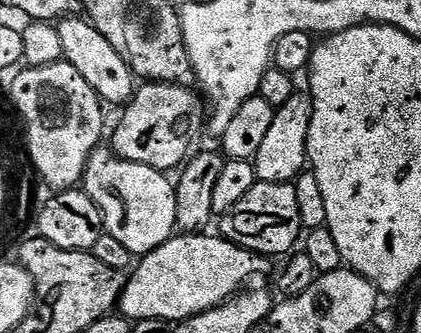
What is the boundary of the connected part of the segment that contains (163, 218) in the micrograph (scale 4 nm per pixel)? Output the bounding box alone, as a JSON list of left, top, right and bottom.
[81,146,177,258]

